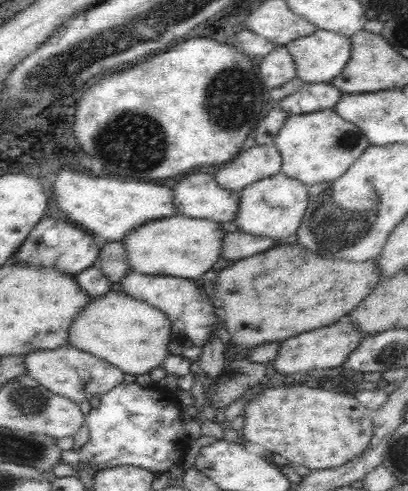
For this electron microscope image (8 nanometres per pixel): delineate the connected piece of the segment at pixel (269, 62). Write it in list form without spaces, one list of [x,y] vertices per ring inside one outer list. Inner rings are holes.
[[[276,48],[264,60],[260,60],[258,66],[260,66],[258,76],[260,80],[264,80],[268,88],[282,86],[285,82],[297,77],[294,59],[287,48]]]

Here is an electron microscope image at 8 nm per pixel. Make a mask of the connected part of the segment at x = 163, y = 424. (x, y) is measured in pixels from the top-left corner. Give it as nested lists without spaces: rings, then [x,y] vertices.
[[[122,381],[100,396],[100,403],[86,417],[89,440],[79,451],[63,450],[61,459],[77,469],[80,463],[86,463],[98,471],[130,465],[154,473],[166,472],[182,458],[190,440],[189,431],[180,419],[182,405],[182,400],[174,402],[161,396],[158,388]]]

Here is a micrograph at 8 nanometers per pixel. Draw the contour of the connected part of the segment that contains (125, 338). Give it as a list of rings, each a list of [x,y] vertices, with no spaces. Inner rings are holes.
[[[108,291],[104,296],[93,297],[69,324],[67,345],[78,350],[89,352],[113,364],[126,374],[146,374],[152,369],[161,366],[165,356],[168,356],[168,341],[171,339],[171,322],[168,317],[157,308],[136,300],[129,294]]]

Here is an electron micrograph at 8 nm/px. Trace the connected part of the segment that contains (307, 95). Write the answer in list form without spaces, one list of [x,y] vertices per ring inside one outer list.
[[[304,83],[300,90],[281,98],[276,105],[288,115],[308,114],[333,108],[342,95],[343,92],[331,83]]]

